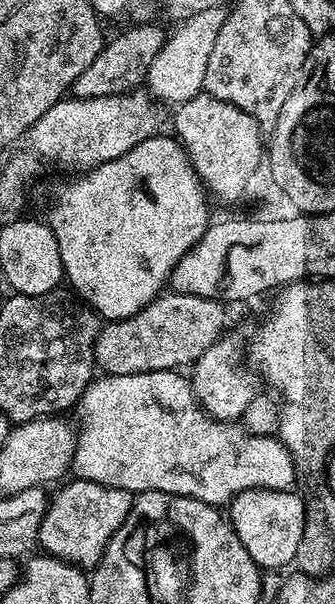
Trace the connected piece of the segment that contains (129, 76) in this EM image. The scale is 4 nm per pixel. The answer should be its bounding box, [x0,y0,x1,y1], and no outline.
[71,24,167,100]

